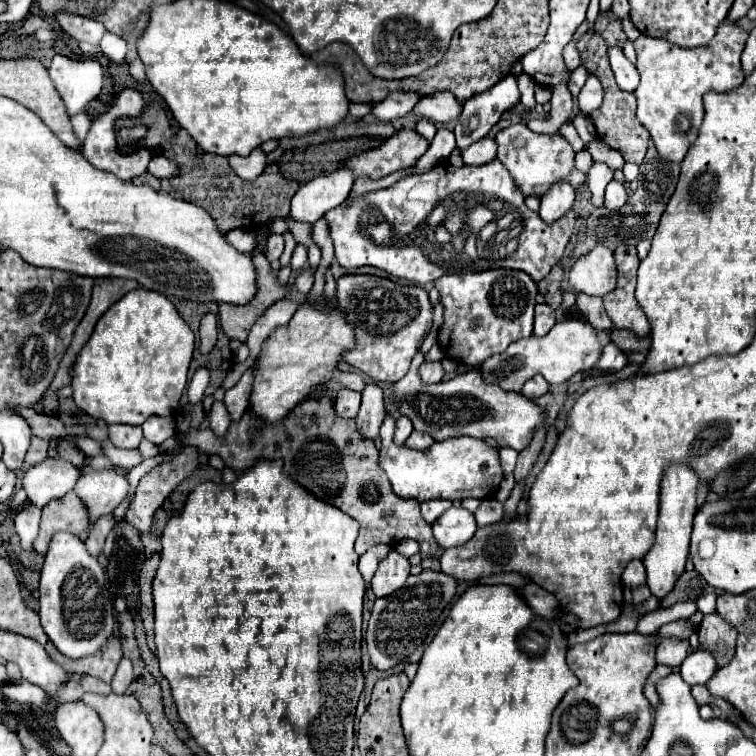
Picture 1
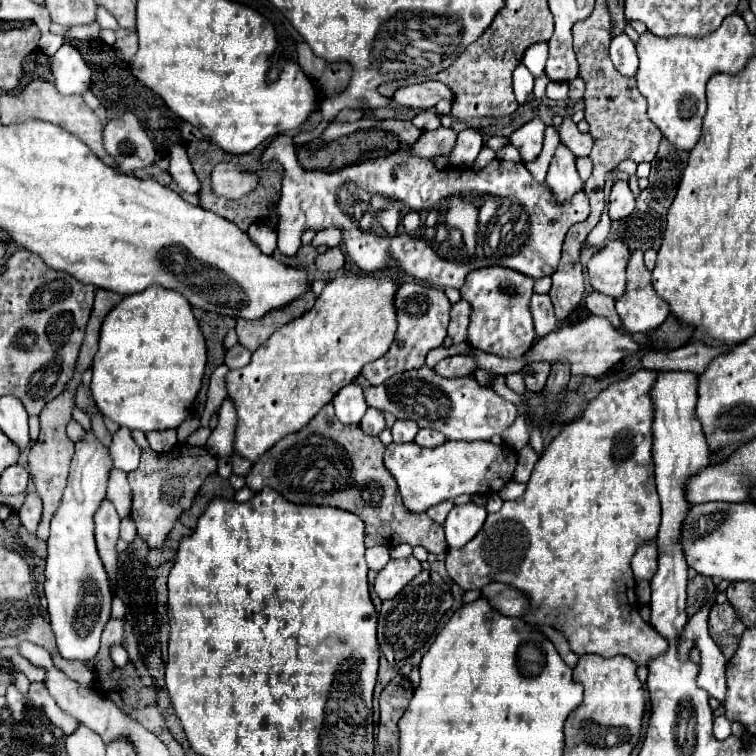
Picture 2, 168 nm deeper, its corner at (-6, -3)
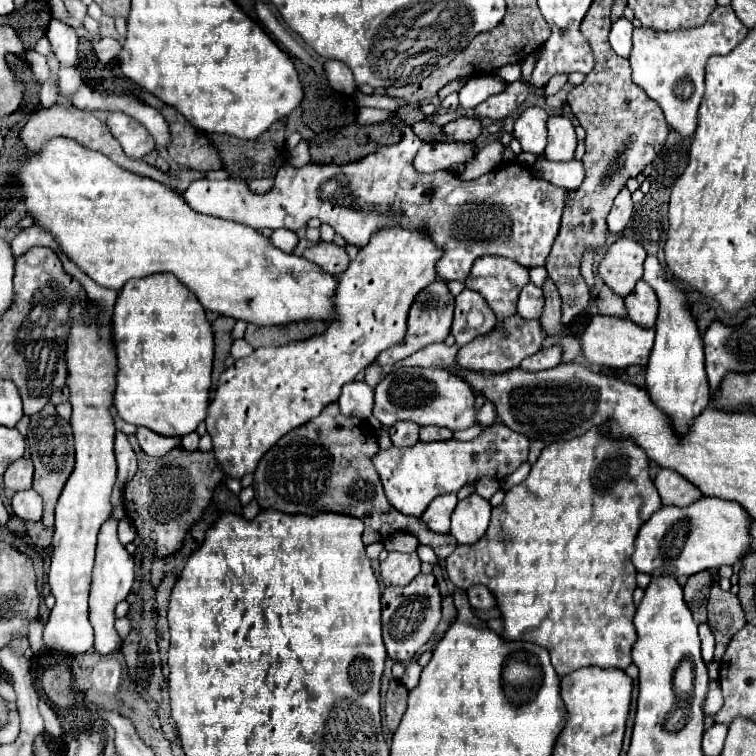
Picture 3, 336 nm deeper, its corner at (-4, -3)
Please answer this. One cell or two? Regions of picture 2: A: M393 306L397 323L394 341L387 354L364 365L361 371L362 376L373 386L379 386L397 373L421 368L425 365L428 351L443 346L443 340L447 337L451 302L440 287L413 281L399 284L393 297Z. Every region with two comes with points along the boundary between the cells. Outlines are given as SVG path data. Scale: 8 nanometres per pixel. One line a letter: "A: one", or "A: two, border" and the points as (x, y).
A: one

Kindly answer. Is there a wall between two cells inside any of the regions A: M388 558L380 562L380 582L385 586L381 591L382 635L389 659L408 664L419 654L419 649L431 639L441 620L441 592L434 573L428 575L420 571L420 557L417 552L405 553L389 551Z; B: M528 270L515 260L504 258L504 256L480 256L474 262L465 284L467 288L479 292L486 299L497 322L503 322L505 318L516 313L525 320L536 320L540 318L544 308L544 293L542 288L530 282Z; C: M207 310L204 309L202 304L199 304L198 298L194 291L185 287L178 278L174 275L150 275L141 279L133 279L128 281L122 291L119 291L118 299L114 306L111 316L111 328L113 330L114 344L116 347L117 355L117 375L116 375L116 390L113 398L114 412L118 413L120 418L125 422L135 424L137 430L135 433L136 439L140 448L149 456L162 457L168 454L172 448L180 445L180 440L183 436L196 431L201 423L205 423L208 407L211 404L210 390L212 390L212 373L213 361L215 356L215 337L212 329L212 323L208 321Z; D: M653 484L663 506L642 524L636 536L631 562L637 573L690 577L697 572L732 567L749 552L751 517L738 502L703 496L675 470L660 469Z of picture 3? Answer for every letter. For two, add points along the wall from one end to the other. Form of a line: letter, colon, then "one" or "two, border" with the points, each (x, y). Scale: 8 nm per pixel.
A: two, border (420, 573), (403, 586), (385, 587)
B: two, border (529, 280), (518, 292), (515, 304), (517, 312)
C: two, border (137, 427), (144, 425), (161, 435), (178, 437), (180, 439)
D: two, border (703, 497), (683, 506), (669, 504), (663, 506)

